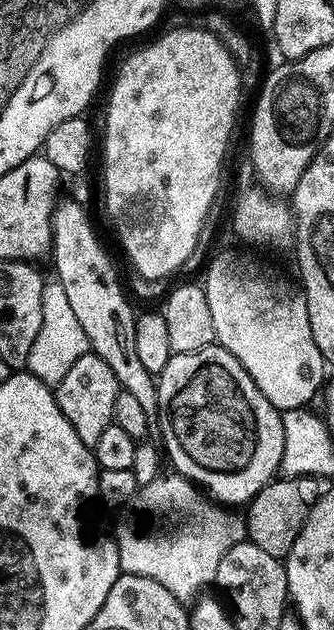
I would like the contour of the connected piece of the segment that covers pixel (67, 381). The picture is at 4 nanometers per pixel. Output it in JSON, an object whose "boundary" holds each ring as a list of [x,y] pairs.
{"boundary":[[[92,353],[79,357],[79,361],[75,361],[75,365],[71,365],[71,369],[65,374],[63,381],[55,384],[59,409],[63,413],[63,417],[67,417],[67,421],[71,421],[71,429],[75,429],[75,433],[79,437],[79,441],[83,441],[83,445],[87,445],[90,449],[99,445],[100,435],[107,429],[107,425],[113,423],[115,397],[119,397],[121,390],[115,373],[111,373],[111,368],[107,366],[107,361],[103,361],[103,357]]]}

